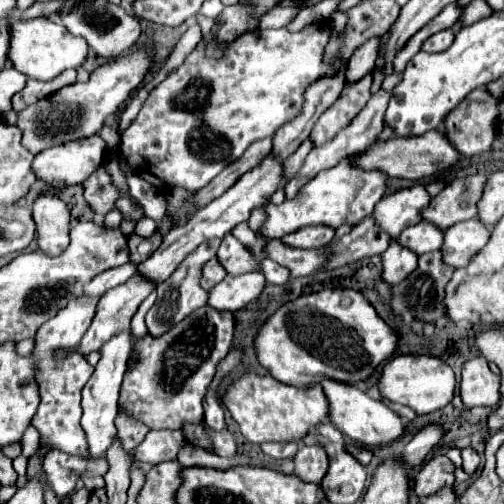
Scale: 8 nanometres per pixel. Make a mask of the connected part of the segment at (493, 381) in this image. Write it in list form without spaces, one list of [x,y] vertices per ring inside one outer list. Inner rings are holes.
[[[482,355],[464,363],[460,395],[466,409],[496,407],[500,403],[500,377],[490,371]]]

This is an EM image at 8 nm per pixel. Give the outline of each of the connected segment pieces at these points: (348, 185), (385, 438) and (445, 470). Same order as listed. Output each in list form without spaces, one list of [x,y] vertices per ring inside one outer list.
[[[346,157],[336,167],[320,171],[310,183],[302,185],[294,199],[286,199],[280,205],[270,203],[266,207],[266,221],[260,227],[260,233],[266,239],[280,239],[288,233],[294,233],[302,227],[312,225],[326,225],[326,227],[340,227],[348,223],[356,227],[364,217],[368,217],[376,203],[382,199],[386,191],[386,175],[380,171],[362,171],[350,165],[352,157]]]
[[[324,379],[324,381],[320,381],[320,385],[324,389],[324,395],[326,395],[328,407],[330,407],[328,419],[332,421],[332,425],[336,429],[340,429],[346,437],[354,439],[356,443],[362,443],[362,445],[390,443],[404,433],[402,419],[382,401],[376,401],[376,399],[368,397],[364,391],[360,391],[360,389],[356,389],[354,385],[348,385],[348,383]]]
[[[434,455],[426,465],[422,465],[420,473],[416,475],[414,491],[418,497],[430,497],[444,487],[452,487],[456,465],[446,455]]]

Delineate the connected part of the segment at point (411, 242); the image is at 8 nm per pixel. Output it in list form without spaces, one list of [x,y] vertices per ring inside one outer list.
[[[420,221],[400,233],[396,239],[400,245],[412,249],[416,255],[424,255],[428,251],[436,251],[444,243],[444,233],[430,221]]]

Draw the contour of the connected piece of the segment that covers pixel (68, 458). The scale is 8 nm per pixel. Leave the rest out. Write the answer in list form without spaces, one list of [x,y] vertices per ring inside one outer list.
[[[58,449],[50,451],[42,465],[44,465],[48,481],[54,489],[54,495],[60,501],[74,491],[74,487],[80,479],[104,477],[108,473],[106,457],[100,457],[98,461],[86,461],[82,457],[68,455],[68,453],[58,451]]]

